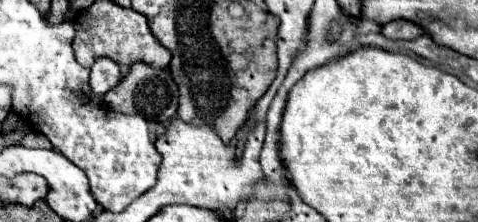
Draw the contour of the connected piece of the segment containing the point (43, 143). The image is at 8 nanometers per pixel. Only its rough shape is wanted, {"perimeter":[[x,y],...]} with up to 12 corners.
{"perimeter":[[29,133],[19,141],[23,147],[51,149],[41,133]]}

